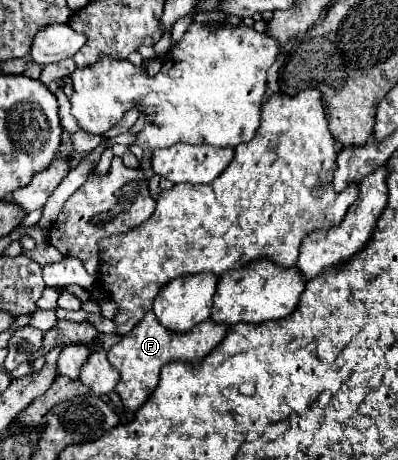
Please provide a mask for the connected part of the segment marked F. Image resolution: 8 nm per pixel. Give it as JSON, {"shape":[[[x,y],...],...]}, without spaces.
{"shape":[[[148,311],[138,327],[134,327],[128,335],[124,335],[118,343],[114,343],[108,349],[108,361],[120,373],[116,393],[120,395],[124,409],[128,409],[130,413],[136,413],[146,403],[150,393],[156,389],[160,379],[160,369],[166,363],[182,361],[188,365],[200,365],[204,357],[222,343],[226,331],[228,331],[226,325],[216,325],[214,321],[208,319],[196,329],[192,329],[190,333],[172,333],[158,323],[152,311]]]}

